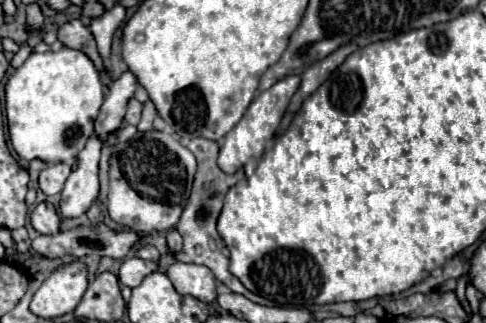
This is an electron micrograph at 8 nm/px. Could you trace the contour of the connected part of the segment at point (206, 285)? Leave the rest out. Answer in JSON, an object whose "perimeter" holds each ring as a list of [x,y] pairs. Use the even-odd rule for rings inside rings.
{"perimeter":[[[174,262],[166,274],[178,294],[194,296],[206,304],[216,302],[216,296],[218,296],[216,294],[216,278],[206,266]]]}

